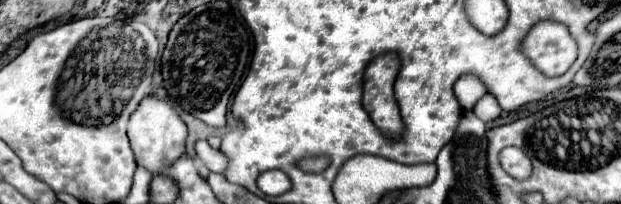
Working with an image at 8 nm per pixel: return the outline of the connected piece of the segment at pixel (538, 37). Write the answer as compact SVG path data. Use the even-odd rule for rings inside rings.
M538 22L532 26L520 50L546 76L564 74L576 60L576 41L560 22Z

